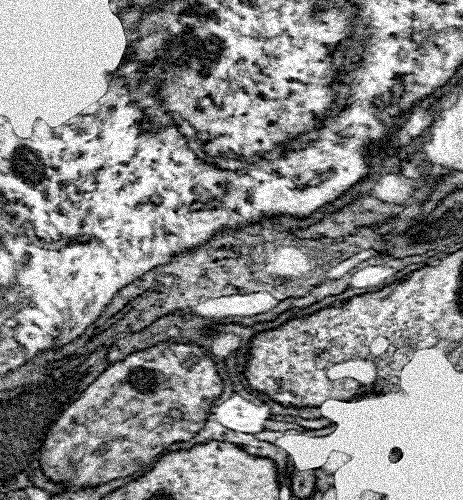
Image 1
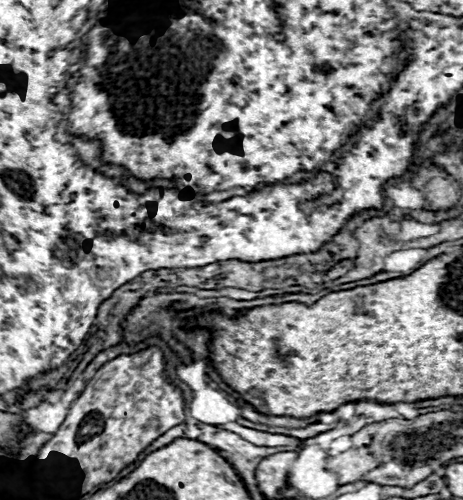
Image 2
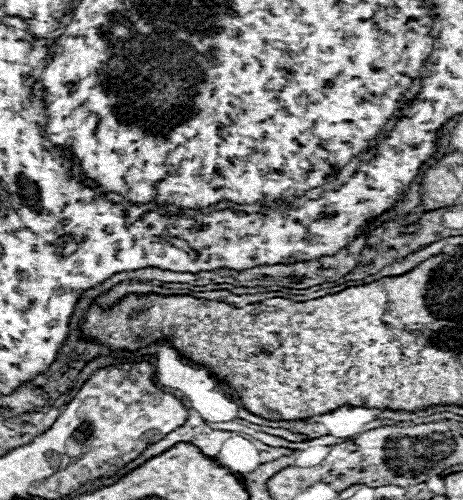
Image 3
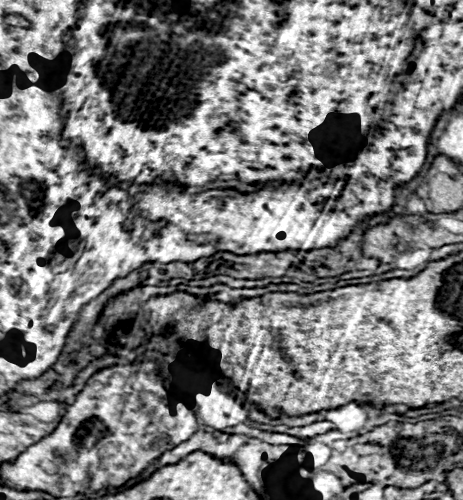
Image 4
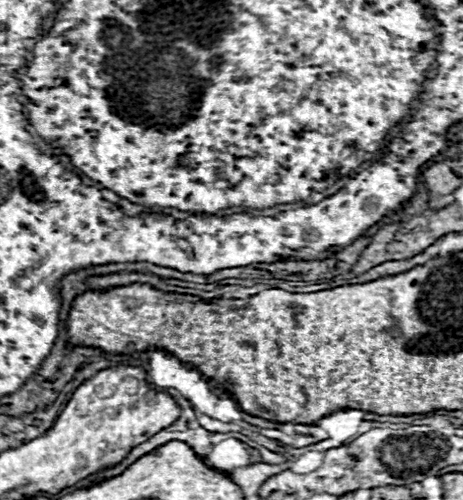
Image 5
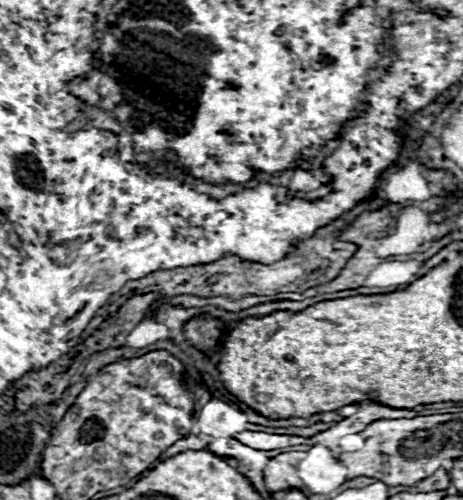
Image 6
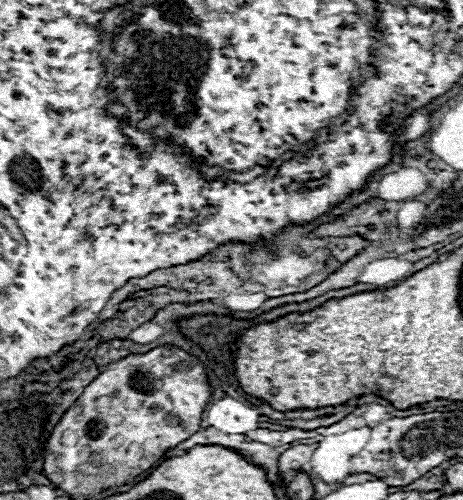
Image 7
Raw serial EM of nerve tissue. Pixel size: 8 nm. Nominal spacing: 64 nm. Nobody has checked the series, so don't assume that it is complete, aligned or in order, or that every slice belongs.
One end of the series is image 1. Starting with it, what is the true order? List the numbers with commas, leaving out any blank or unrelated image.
1, 7, 6, 2, 4, 3, 5

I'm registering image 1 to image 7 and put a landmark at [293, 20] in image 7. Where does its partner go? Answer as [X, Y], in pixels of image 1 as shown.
[292, 23]

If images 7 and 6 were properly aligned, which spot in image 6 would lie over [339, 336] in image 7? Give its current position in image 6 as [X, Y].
[331, 341]

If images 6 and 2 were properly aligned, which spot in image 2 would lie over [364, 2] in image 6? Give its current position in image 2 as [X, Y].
[364, 7]

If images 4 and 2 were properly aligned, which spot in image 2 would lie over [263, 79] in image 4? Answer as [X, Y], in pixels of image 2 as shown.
[258, 78]

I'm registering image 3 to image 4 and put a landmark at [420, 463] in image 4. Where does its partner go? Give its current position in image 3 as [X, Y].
[416, 462]

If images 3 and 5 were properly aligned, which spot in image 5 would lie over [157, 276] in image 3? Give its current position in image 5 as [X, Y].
[157, 274]

